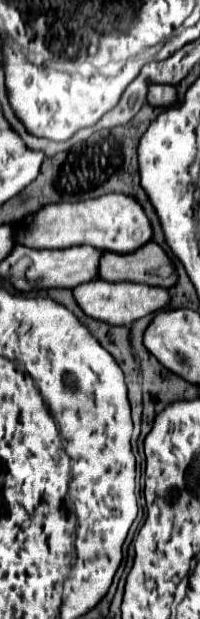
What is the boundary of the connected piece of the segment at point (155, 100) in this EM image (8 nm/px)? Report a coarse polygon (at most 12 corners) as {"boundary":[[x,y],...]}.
{"boundary":[[152,84],[146,102],[170,106],[176,100],[174,86]]}

